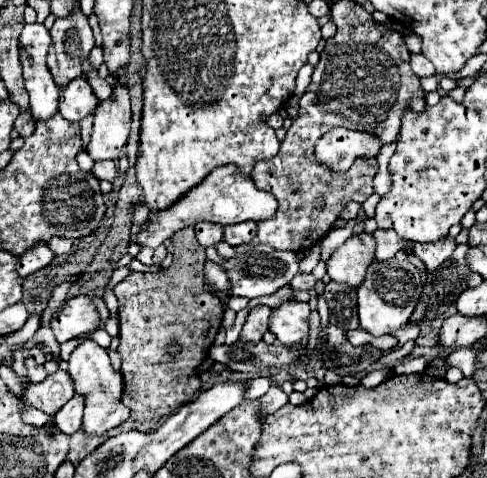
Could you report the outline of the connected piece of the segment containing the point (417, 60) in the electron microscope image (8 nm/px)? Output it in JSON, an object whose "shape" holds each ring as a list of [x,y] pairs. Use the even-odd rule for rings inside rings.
{"shape":[[[422,53],[412,55],[412,59],[410,59],[410,67],[412,67],[412,71],[414,71],[418,77],[432,77],[432,75],[436,75],[432,63],[430,63]]]}

